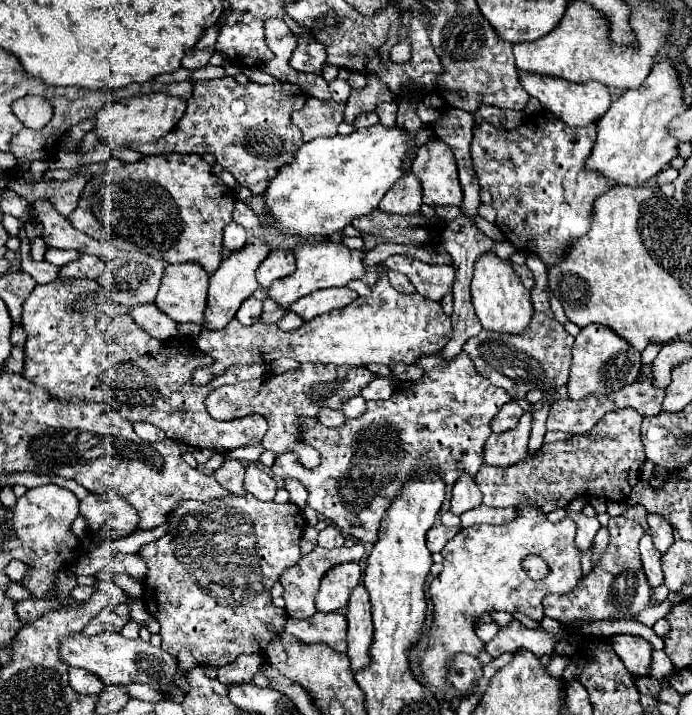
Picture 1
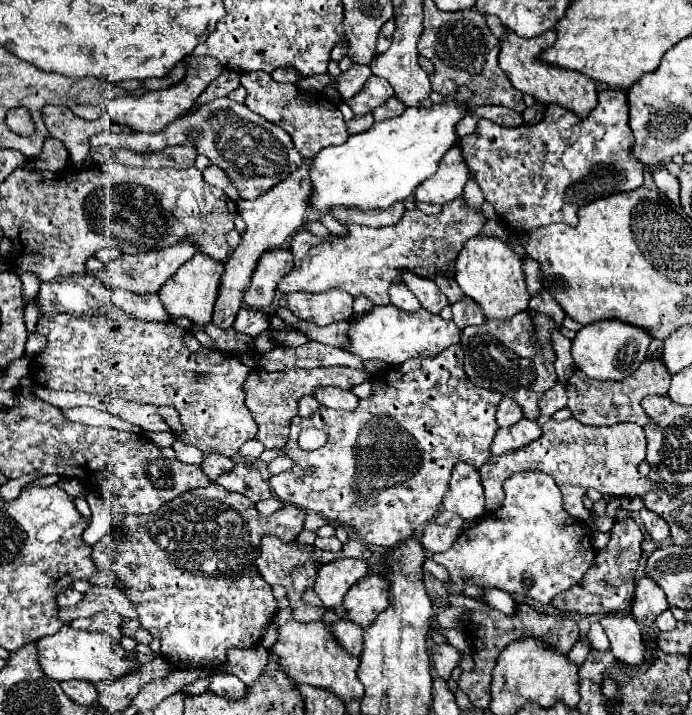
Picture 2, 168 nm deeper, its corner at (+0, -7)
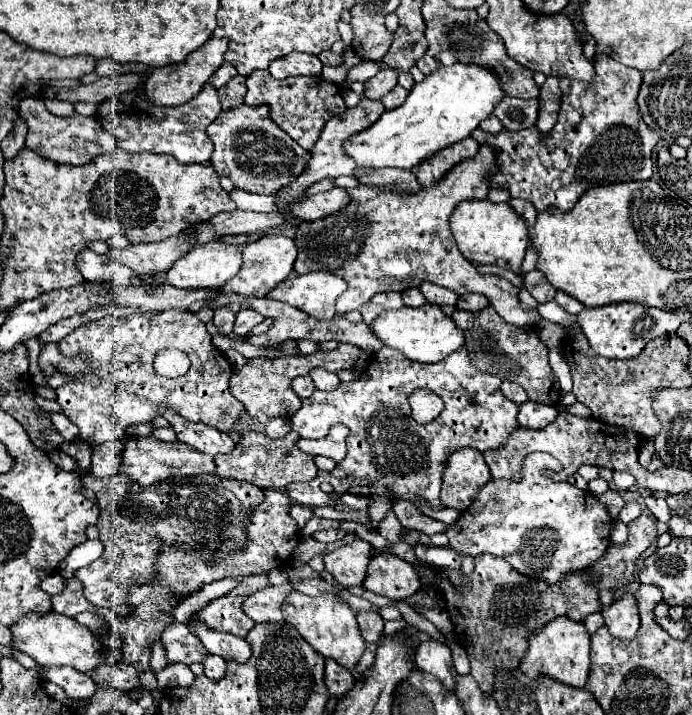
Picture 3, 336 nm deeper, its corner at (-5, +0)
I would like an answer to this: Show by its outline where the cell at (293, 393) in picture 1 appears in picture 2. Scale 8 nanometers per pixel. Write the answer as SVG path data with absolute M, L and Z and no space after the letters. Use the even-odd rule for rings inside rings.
M316 367L316 369L290 369L280 373L268 373L264 369L256 369L250 373L248 381L244 383L244 395L246 395L246 407L250 409L254 421L258 423L258 435L256 439L266 449L282 449L288 441L290 421L298 415L298 401L306 395L316 395L316 389L320 387L338 387L338 389L352 389L354 385L360 385L368 381L366 371L350 369L350 367Z

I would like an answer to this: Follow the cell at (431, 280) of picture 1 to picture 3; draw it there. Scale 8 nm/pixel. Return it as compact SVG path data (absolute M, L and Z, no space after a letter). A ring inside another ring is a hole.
M423 282L419 288L421 288L421 292L423 292L423 296L427 298L429 304L437 304L437 306L449 304L449 306L455 306L457 300L459 300L459 296L453 290L437 286L433 282Z

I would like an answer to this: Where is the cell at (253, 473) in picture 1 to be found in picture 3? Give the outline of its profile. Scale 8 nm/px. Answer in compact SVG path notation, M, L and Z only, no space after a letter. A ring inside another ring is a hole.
M245 430L239 434L239 442L229 454L219 454L215 458L217 474L221 478L233 478L233 480L245 480L251 484L257 484L259 488L285 488L291 482L307 482L317 476L317 466L313 462L311 454L301 452L295 444L299 440L297 432L289 432L285 438L273 440L265 432L253 432Z

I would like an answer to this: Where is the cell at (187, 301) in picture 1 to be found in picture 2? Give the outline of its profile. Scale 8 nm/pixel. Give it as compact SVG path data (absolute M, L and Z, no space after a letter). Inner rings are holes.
M196 253L192 259L188 259L176 273L170 277L168 283L160 289L158 297L166 309L168 315L172 317L186 317L192 323L192 333L200 341L200 345L212 349L212 339L204 331L204 327L212 321L212 309L214 301L218 295L218 285L220 285L220 273L224 271L224 265L218 261L212 261L210 257L204 257L202 253Z

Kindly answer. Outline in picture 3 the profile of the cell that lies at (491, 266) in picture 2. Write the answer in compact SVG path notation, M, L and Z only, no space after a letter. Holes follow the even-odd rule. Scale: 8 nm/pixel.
M465 200L459 202L449 216L449 226L455 236L459 250L469 262L477 264L497 264L519 274L521 260L529 246L529 230L525 220L507 204L495 204L491 200Z

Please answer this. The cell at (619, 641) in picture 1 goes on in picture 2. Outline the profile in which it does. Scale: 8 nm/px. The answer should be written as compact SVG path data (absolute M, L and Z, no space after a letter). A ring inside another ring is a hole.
M616 613L600 619L608 639L612 655L632 667L638 667L644 661L644 641L642 631L628 613Z

